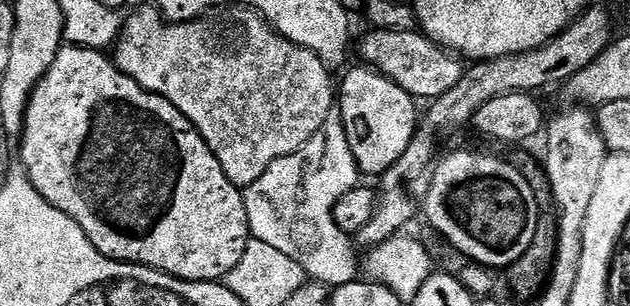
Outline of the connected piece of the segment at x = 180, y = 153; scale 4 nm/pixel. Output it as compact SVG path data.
M65 44L54 59L54 63L46 75L36 84L36 90L28 104L28 110L24 116L24 131L18 138L20 144L20 161L28 182L58 211L70 215L82 231L86 231L86 239L94 243L94 247L102 255L106 255L115 261L125 261L128 265L145 265L156 269L160 273L168 273L171 277L177 277L183 281L219 281L223 282L228 273L238 266L243 252L250 238L248 220L246 219L246 203L241 186L230 183L226 179L226 171L222 171L222 163L210 151L206 139L202 139L200 132L192 126L190 119L174 107L166 99L146 91L130 75L126 75L116 66L111 56L105 55L99 49L81 49L79 45Z

